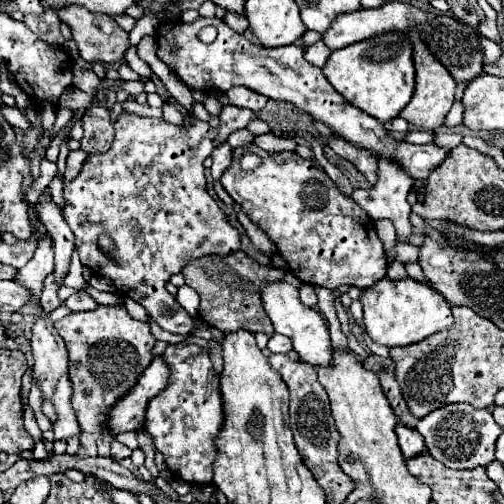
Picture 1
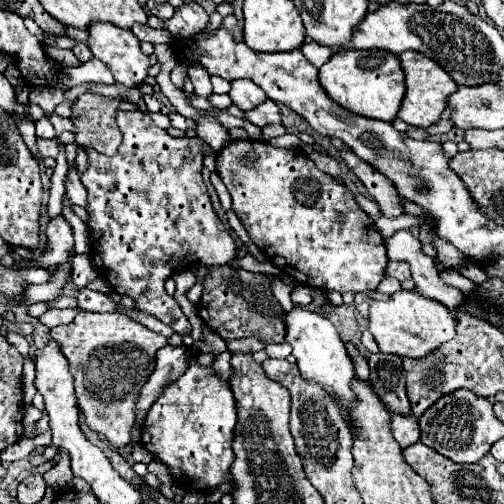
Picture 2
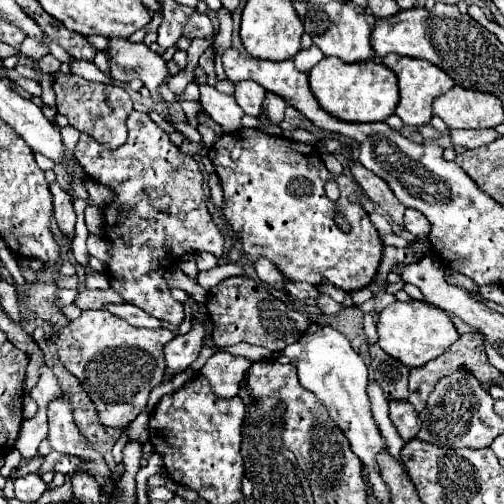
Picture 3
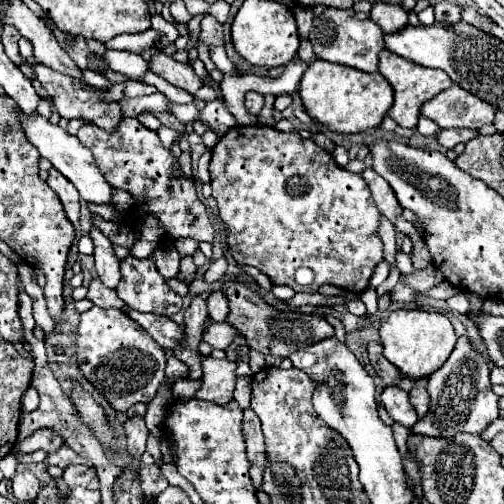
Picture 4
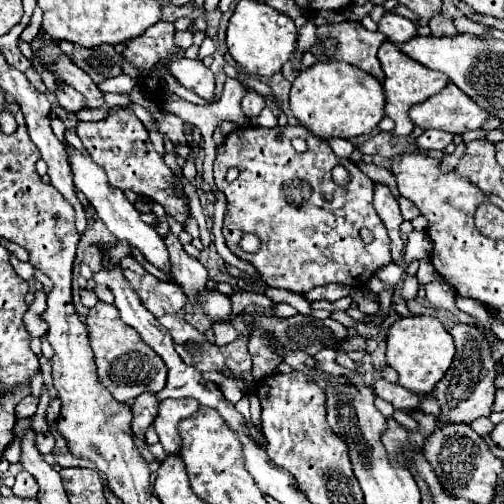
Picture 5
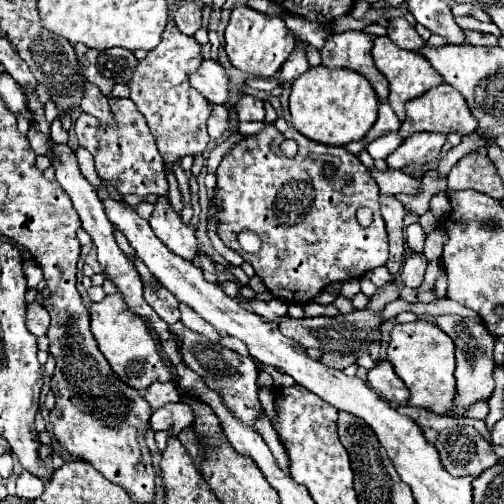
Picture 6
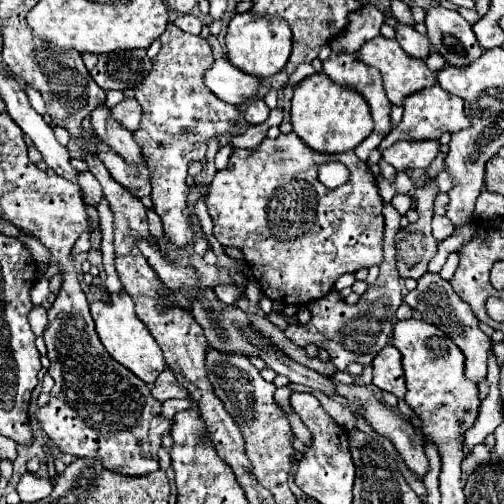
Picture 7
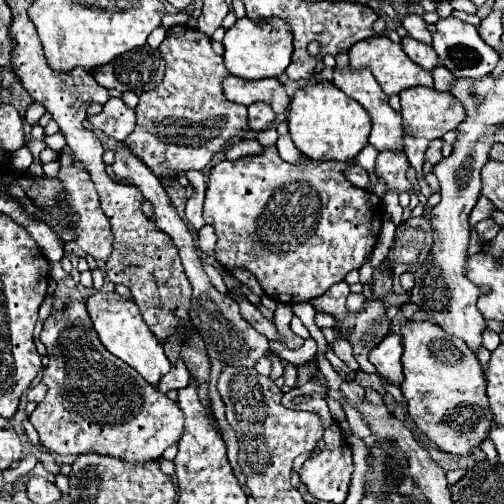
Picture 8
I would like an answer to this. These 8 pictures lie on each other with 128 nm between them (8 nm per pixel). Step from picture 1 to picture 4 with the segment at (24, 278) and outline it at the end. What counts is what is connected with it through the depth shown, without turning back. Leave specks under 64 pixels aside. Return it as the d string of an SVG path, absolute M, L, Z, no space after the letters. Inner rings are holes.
M50 170L48 186L58 194L68 220L72 224L78 224L78 218L80 218L80 196L78 196L76 188L72 188L72 184L56 170Z

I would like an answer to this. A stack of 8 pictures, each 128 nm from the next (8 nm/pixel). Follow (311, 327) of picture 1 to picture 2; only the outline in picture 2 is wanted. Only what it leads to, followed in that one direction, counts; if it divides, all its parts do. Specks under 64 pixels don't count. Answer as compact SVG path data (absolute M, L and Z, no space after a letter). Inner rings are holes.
M294 306L290 312L284 312L282 320L286 324L286 342L292 346L292 354L296 356L300 374L308 380L322 384L322 388L330 396L354 400L356 396L350 388L350 382L354 380L354 364L344 348L344 342L340 340L334 324L328 318L324 318L320 312L300 308L300 306Z

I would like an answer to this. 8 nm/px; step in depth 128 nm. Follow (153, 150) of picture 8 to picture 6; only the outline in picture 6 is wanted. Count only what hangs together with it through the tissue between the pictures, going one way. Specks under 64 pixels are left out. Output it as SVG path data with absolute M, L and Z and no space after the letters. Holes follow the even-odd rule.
M168 22L162 32L160 44L150 50L144 60L138 60L132 80L128 82L132 90L130 98L146 118L150 132L156 138L156 146L170 168L172 162L182 156L202 154L210 140L206 132L210 102L188 84L188 72L196 70L202 64L200 48L202 46L192 36L180 34L176 24ZM158 198L154 204L152 218L148 220L154 234L168 246L170 252L182 256L188 262L196 260L196 232L190 224L182 224L180 214L176 214L168 202L168 198Z

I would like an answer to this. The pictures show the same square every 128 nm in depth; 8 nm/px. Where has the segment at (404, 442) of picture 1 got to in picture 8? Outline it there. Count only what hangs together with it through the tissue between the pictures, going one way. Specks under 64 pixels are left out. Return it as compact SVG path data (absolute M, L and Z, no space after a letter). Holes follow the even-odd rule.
M388 334L370 352L370 362L376 366L376 374L382 376L392 386L400 386L404 380L400 358L402 358L402 342L400 336L396 334Z

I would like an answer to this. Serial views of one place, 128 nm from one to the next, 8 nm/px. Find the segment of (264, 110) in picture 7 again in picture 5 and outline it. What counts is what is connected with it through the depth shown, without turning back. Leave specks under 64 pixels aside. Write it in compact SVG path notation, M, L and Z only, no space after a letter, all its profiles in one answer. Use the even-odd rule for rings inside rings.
M252 90L246 92L246 96L242 98L242 110L244 110L244 114L246 114L250 120L254 120L254 118L262 112L264 104L266 104L266 100L264 100L260 94L252 92Z

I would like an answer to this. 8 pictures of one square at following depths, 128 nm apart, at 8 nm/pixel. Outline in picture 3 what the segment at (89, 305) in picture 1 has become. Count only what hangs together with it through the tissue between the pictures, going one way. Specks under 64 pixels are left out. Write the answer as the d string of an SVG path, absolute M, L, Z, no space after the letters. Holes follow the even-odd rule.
M106 304L106 310L112 312L114 316L130 322L132 326L140 328L160 328L160 320L148 316L144 310L132 306L132 304Z

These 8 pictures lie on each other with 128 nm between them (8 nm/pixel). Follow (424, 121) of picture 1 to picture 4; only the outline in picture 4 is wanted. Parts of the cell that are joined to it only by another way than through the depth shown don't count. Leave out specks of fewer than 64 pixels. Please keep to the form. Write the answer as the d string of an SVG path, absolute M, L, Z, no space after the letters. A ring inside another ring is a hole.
M382 50L378 54L378 70L394 88L394 104L388 110L388 116L394 118L402 128L416 128L418 116L420 116L420 106L424 102L428 102L430 98L434 98L436 94L440 94L442 90L452 86L452 80L446 76L444 70L436 70L436 68L432 70L432 68L420 66L412 60L404 60L402 56L396 56L390 50Z

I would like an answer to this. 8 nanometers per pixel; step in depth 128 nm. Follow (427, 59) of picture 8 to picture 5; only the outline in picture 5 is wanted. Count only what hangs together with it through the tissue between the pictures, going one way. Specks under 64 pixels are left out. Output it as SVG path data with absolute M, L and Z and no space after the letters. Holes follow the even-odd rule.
M384 12L384 16L378 22L378 30L394 44L408 42L410 38L416 36L416 26L408 18L394 14L394 12Z

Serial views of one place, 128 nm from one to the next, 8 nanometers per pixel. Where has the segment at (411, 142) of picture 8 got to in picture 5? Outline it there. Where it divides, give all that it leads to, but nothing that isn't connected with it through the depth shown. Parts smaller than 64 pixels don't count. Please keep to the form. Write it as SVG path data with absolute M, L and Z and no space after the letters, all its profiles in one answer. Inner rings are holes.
M450 82L440 94L414 106L410 110L410 118L424 130L438 128L444 132L462 134L466 130L482 128L488 120L488 112ZM420 260L420 270L418 270L416 278L418 278L420 288L426 286L428 282L432 282L436 278L436 270L434 270L434 266L432 266L430 260Z

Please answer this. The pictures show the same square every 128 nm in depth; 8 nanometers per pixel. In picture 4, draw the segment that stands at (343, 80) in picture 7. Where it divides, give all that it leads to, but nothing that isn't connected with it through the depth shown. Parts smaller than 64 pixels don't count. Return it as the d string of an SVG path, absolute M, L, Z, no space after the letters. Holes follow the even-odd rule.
M328 6L320 16L314 18L314 24L310 30L310 42L314 46L316 58L320 60L344 64L364 72L376 72L378 52L384 50L384 32L370 18L358 20L352 10L340 10L340 8Z

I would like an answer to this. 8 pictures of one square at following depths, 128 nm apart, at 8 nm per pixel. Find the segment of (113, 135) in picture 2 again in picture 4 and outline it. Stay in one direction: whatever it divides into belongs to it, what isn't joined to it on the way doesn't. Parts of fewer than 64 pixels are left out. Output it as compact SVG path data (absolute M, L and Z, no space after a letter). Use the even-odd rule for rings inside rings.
M36 64L34 66L34 72L36 72L36 80L48 90L48 94L52 96L56 108L58 108L58 114L62 118L82 118L84 122L90 122L90 124L96 124L98 128L104 128L106 132L114 132L122 120L122 108L120 108L120 100L106 100L102 94L108 90L108 88L96 88L96 86L90 86L90 84L84 84L84 82L78 82L78 80L72 80L70 76L64 76L48 66L42 66L42 64Z

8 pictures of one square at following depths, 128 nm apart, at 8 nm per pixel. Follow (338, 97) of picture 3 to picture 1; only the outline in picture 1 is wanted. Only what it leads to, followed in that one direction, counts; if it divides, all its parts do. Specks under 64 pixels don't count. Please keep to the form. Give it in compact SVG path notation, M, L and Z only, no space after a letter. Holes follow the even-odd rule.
M384 32L372 36L372 40L362 40L360 44L350 44L348 48L334 50L322 68L328 82L356 108L374 116L380 122L396 118L414 94L414 60L412 42L408 36L396 32Z

